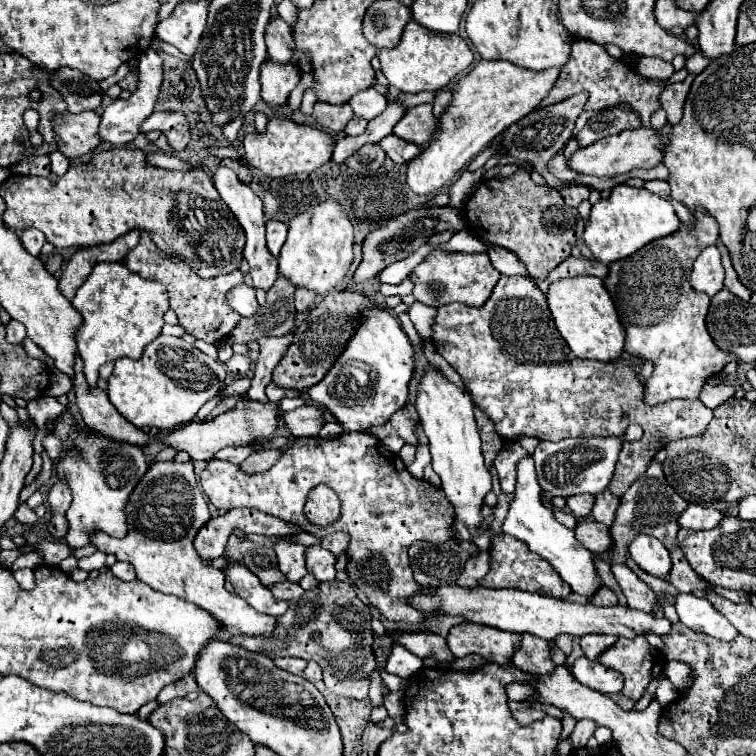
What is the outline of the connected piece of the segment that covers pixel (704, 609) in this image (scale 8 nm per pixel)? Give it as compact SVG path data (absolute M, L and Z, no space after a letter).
M676 594L674 608L680 622L694 632L704 632L718 640L732 640L738 634L724 614L716 612L716 608L712 608L706 598L698 598L694 594Z

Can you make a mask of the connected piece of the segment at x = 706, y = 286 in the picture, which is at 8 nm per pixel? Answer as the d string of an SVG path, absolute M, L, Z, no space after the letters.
M708 246L694 262L690 284L696 292L704 292L710 298L722 290L724 282L724 268L720 262L720 250L716 246Z

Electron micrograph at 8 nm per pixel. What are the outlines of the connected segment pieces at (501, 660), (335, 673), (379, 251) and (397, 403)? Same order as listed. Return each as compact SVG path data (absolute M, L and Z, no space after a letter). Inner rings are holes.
M472 622L454 626L446 636L446 644L456 658L476 652L488 662L494 662L498 666L512 664L512 656L516 654L520 640L522 634L504 632L500 628L472 624Z
M340 580L320 582L318 590L304 592L300 600L288 604L288 612L276 618L276 632L272 636L230 636L230 644L244 650L260 652L272 660L282 656L296 656L304 660L314 660L320 664L324 674L324 684L330 692L366 700L370 690L370 676L376 670L374 656L374 634L370 626L370 610L356 596L354 588Z
M442 206L442 208L430 208L430 210L408 210L408 212L400 214L400 216L394 216L392 220L388 220L386 226L380 226L380 228L372 230L364 238L364 244L362 244L362 252L364 252L362 254L362 262L356 268L356 272L352 276L352 282L364 282L364 280L374 278L388 264L398 262L398 260L404 260L418 246L424 246L426 240L432 234L444 232L448 228L454 228L454 230L466 228L464 218L462 218L462 212L458 208L454 208L454 206Z
M366 310L362 324L348 342L346 350L340 354L324 380L308 388L308 396L312 402L332 412L344 432L368 430L372 426L386 424L390 416L406 404L412 372L414 348L398 320L384 310ZM362 370L368 370L374 378L362 378Z

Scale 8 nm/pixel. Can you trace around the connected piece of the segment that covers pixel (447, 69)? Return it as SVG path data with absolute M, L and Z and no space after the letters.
M414 20L402 32L402 40L392 50L378 52L382 72L392 88L398 88L406 94L418 94L423 91L438 91L448 86L456 74L470 68L474 54L466 40L460 34L442 34L432 32Z

